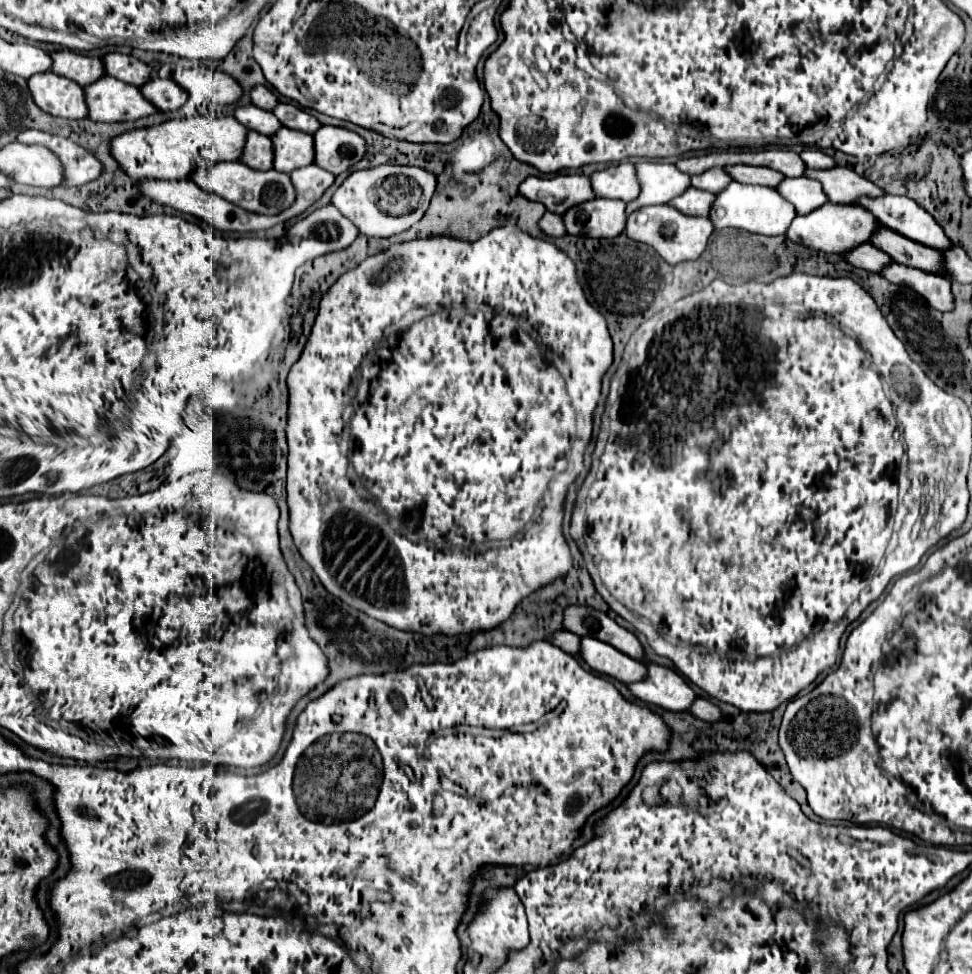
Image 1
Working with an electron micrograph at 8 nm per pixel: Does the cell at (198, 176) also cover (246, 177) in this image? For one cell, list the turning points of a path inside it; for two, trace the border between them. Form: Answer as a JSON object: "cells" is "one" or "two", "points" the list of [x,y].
{"cells":"one","points":[[200,178]]}

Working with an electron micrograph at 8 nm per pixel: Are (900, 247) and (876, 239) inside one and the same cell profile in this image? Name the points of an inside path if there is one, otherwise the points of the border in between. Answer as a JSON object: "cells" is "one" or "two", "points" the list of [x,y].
{"cells":"one","points":[[888,239]]}

